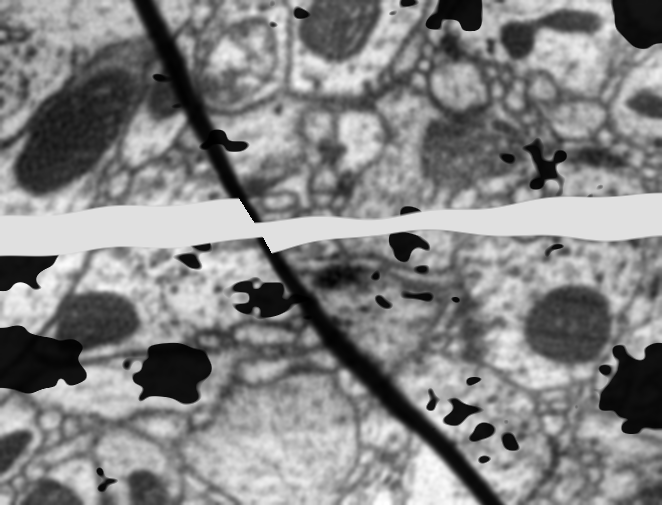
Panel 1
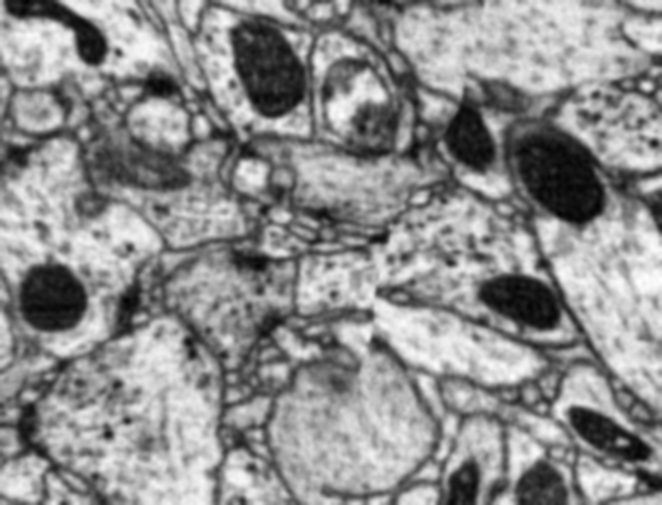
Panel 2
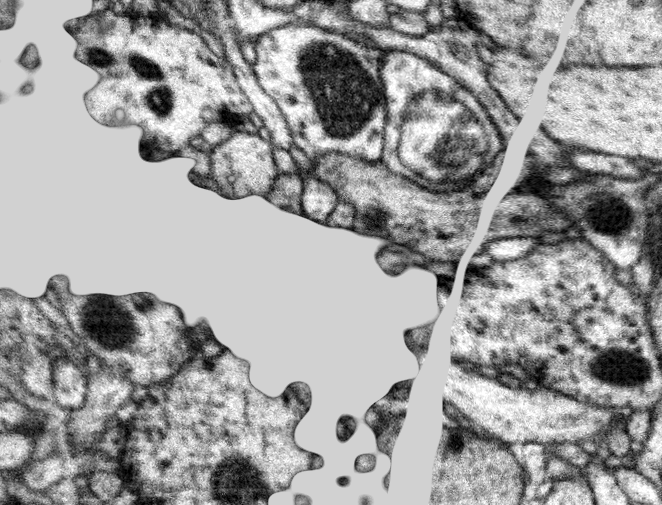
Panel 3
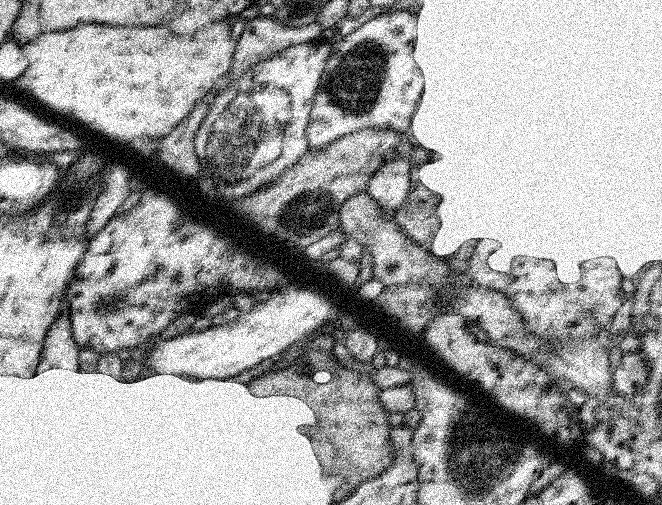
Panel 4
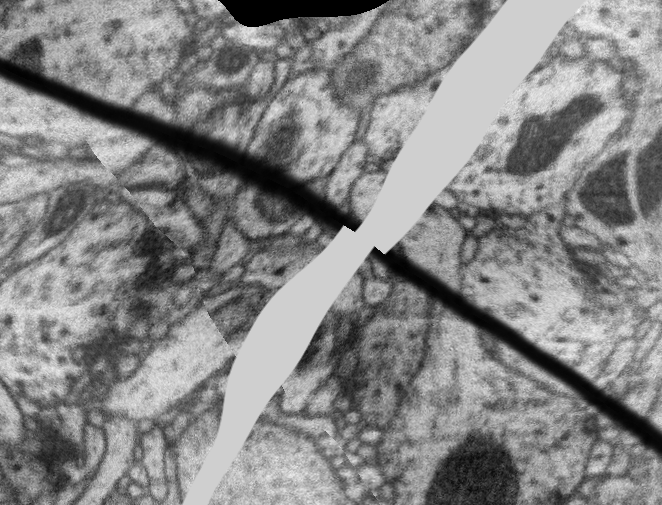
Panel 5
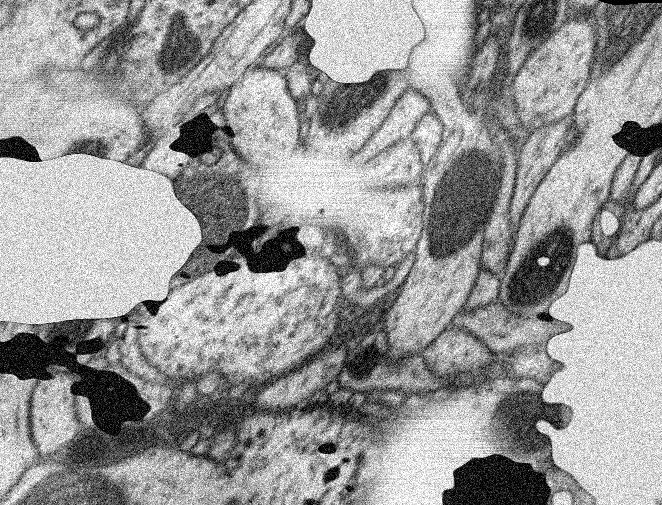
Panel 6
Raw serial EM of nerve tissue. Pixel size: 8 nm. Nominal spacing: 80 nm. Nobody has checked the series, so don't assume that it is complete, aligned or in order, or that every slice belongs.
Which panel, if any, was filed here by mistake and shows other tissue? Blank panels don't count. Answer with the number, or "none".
6

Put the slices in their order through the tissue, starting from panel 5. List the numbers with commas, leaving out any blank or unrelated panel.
5, 4, 3, 2, 1

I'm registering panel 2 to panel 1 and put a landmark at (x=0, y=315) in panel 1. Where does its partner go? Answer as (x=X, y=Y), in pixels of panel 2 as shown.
(x=618, y=311)

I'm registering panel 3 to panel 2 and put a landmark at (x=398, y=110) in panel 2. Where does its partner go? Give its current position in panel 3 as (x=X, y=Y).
(x=490, y=146)

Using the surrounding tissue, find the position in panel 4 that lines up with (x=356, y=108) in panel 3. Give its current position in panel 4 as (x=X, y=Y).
(x=342, y=94)

